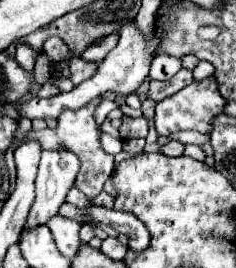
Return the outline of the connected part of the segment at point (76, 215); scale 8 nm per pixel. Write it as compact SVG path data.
M63 203L59 213L63 213L65 217L71 219L79 219L83 223L83 219L91 219L95 223L105 223L115 227L119 233L125 233L129 237L129 247L135 251L143 251L149 247L149 231L147 227L131 213L123 213L123 211L115 211L115 209L105 209L105 207L89 207L89 209L77 209L71 203Z

